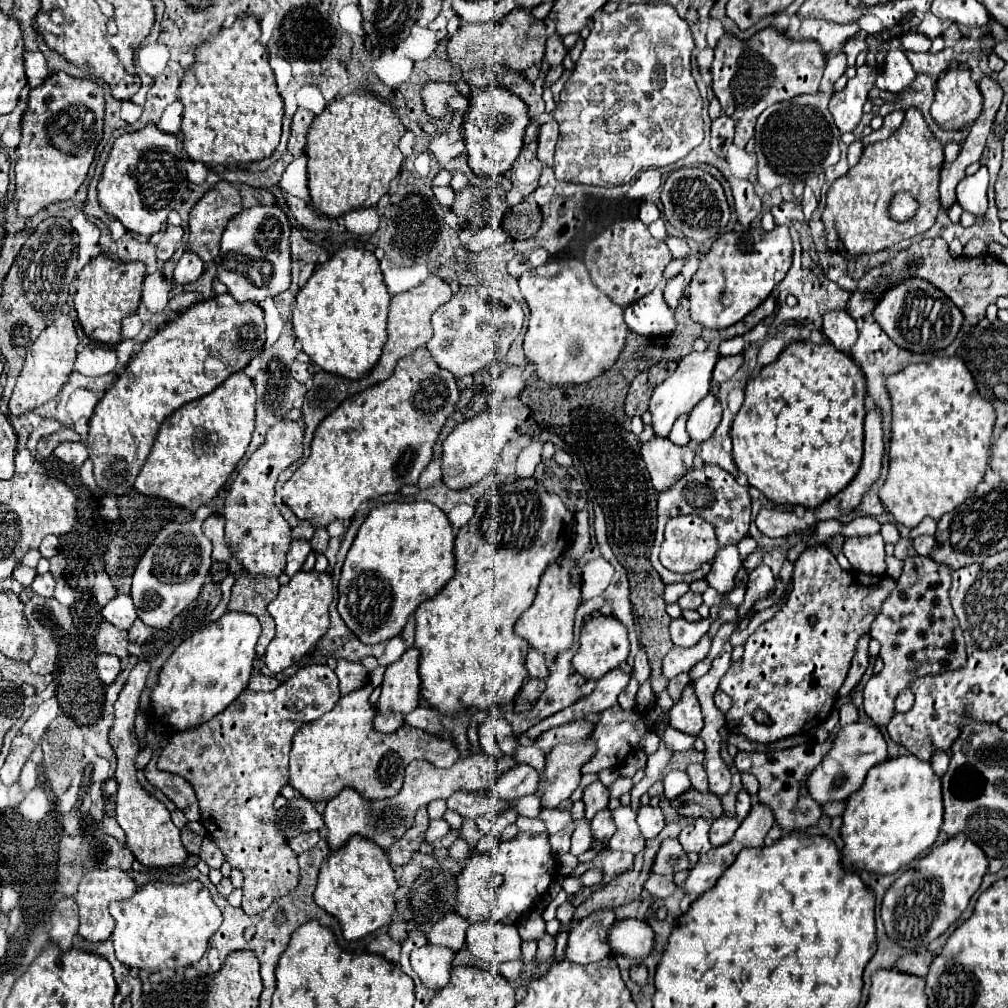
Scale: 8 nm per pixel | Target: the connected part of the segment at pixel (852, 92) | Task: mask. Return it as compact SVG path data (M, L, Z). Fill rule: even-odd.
M862 65L862 67L858 67L856 77L848 79L848 85L842 91L832 95L830 113L832 113L834 123L840 129L840 133L854 131L854 127L860 123L862 107L868 99L870 89L876 83L876 77L878 77L878 69Z

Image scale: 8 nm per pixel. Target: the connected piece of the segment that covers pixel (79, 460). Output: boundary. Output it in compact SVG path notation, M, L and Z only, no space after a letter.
M68 441L68 443L60 443L56 449L54 449L54 455L66 463L72 463L76 467L80 467L86 459L88 459L88 449L84 443L76 441Z

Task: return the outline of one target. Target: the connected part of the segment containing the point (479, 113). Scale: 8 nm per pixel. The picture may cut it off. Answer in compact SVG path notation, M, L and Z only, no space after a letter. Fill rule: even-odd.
M486 87L470 93L470 111L464 117L464 143L468 151L468 165L478 177L504 175L518 159L522 137L530 125L528 107L522 99L504 87Z

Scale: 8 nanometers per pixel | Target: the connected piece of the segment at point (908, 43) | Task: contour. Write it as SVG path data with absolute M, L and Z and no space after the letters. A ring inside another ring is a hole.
M906 33L900 37L900 45L904 51L912 51L912 53L926 53L932 45L932 41L926 35L920 33Z

